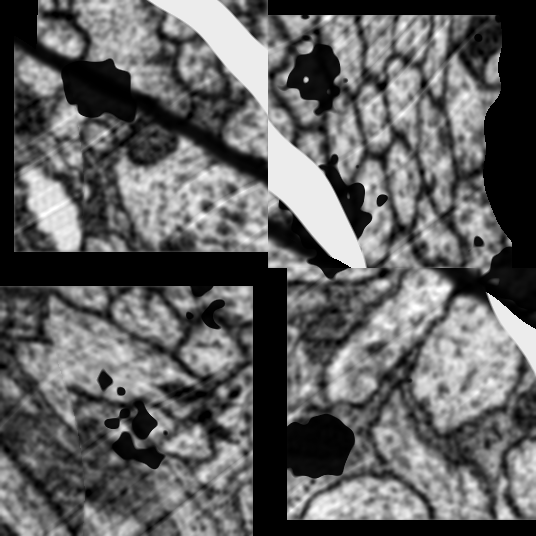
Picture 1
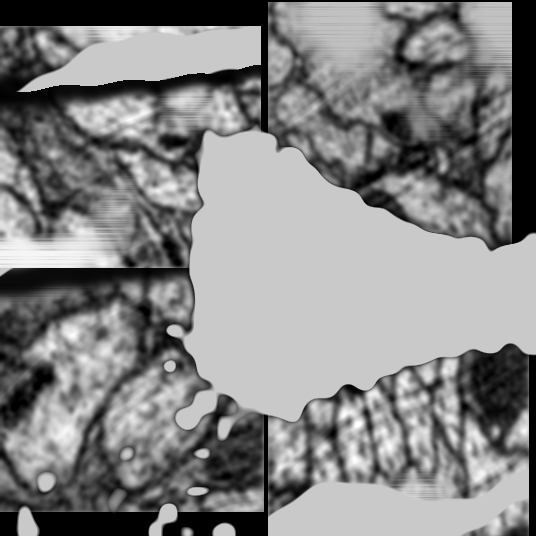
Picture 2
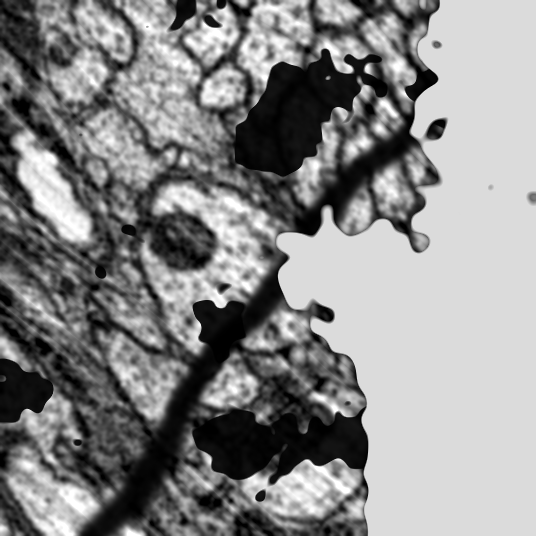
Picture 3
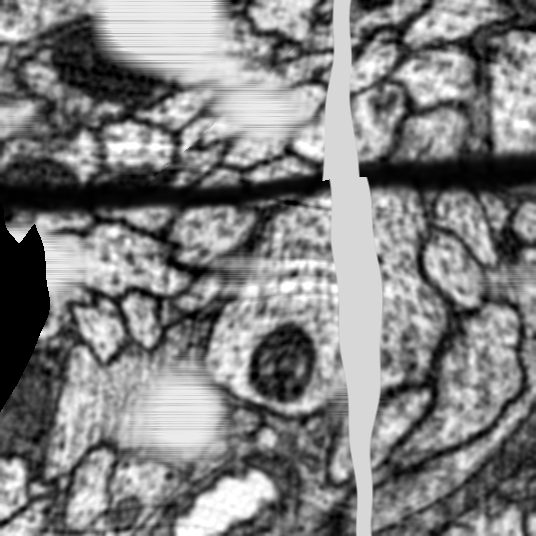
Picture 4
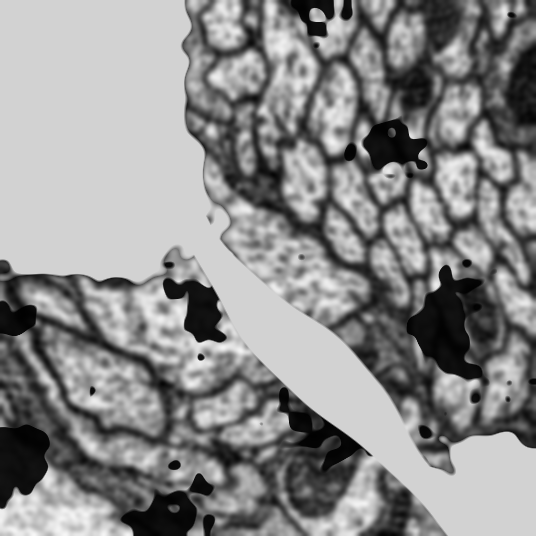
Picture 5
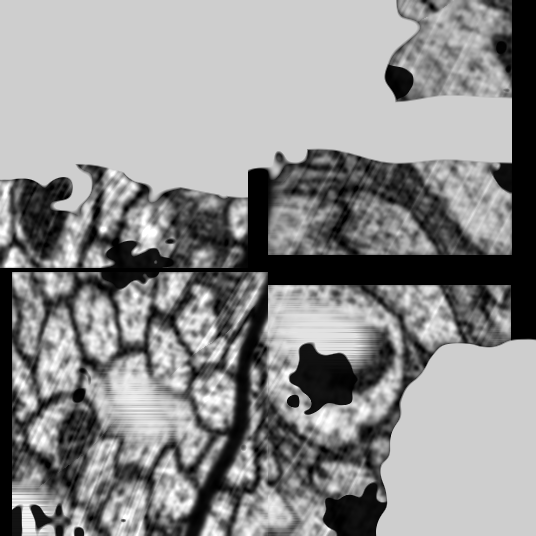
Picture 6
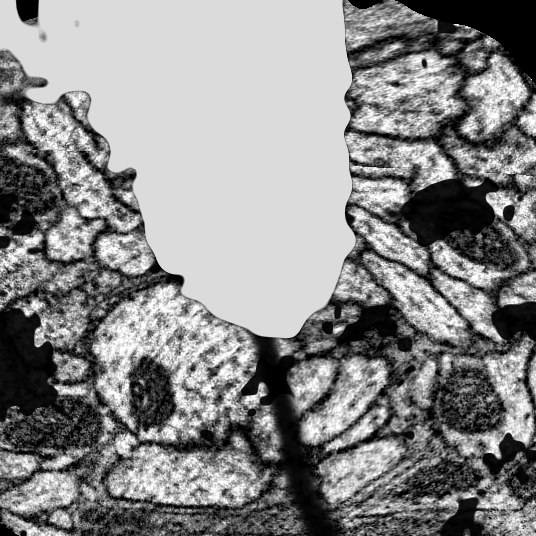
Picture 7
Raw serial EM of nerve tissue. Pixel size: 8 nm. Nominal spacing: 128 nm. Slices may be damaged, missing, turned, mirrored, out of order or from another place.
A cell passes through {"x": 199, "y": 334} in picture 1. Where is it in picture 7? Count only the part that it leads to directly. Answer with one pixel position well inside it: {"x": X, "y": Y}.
{"x": 362, "y": 383}

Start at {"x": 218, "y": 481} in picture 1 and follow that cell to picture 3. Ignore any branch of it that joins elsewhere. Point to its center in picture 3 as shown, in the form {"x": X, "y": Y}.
{"x": 198, "y": 481}

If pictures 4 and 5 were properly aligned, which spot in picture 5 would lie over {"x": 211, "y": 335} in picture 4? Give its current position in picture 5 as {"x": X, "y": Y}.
{"x": 212, "y": 148}

